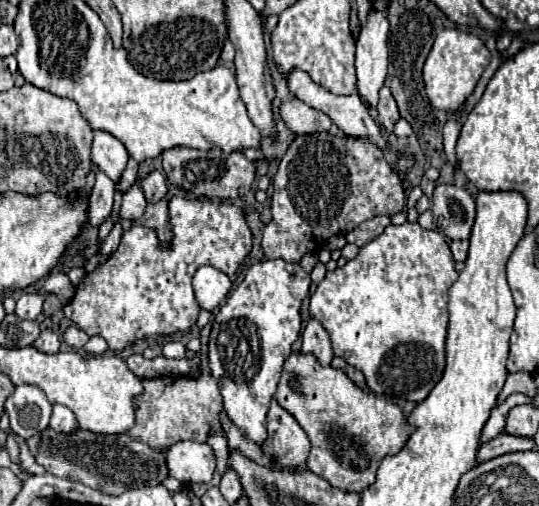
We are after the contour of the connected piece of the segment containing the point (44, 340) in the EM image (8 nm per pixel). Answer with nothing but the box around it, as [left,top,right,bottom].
[32,329,60,353]

